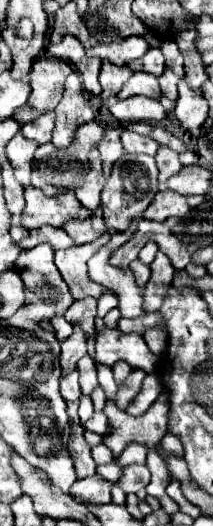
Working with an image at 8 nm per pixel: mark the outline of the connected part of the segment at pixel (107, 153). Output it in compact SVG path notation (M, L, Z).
M120 127L106 129L106 131L104 131L104 137L102 137L100 145L98 145L104 175L110 175L112 165L114 165L114 163L120 159L120 155L124 153L122 143L120 143L120 133L122 133L122 129L120 129Z

